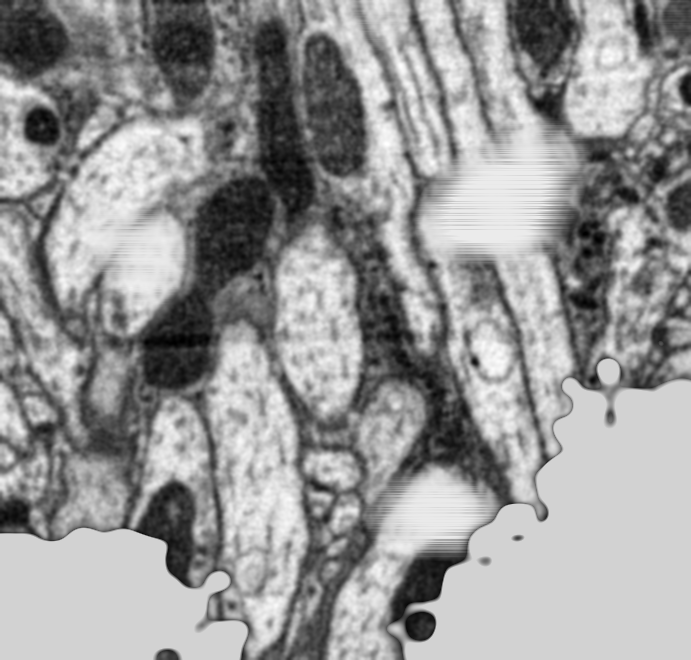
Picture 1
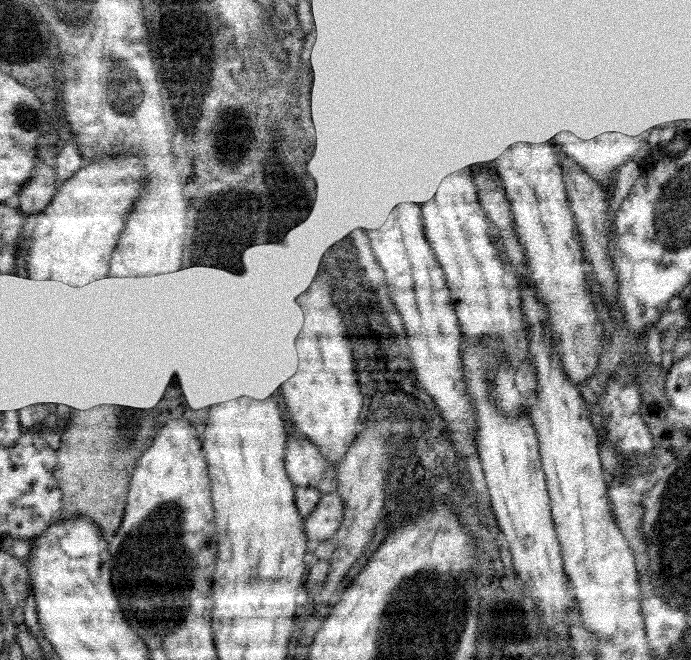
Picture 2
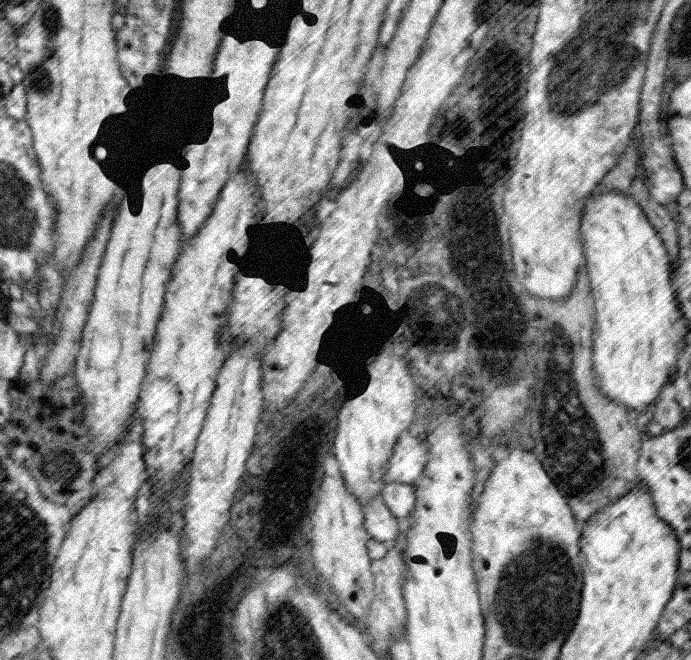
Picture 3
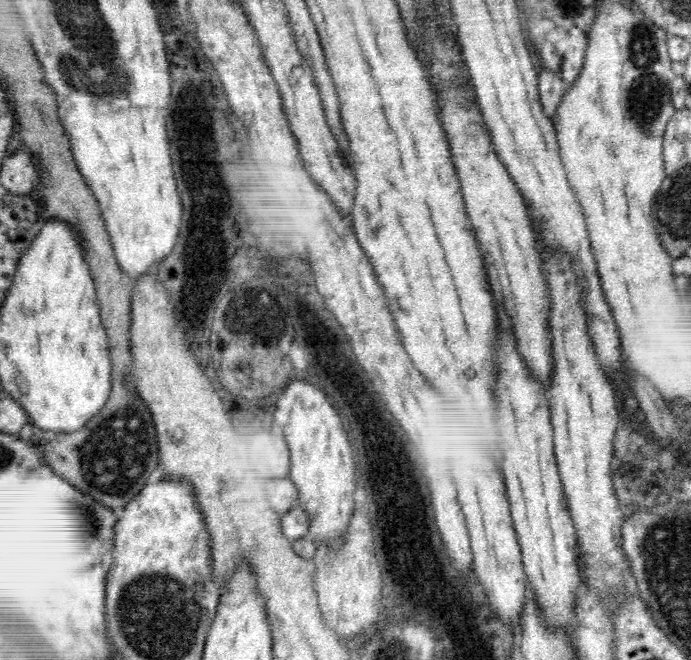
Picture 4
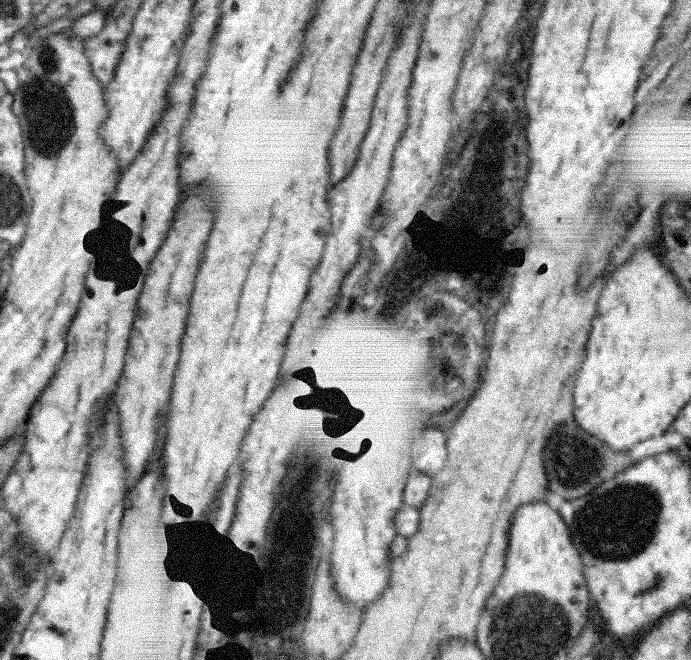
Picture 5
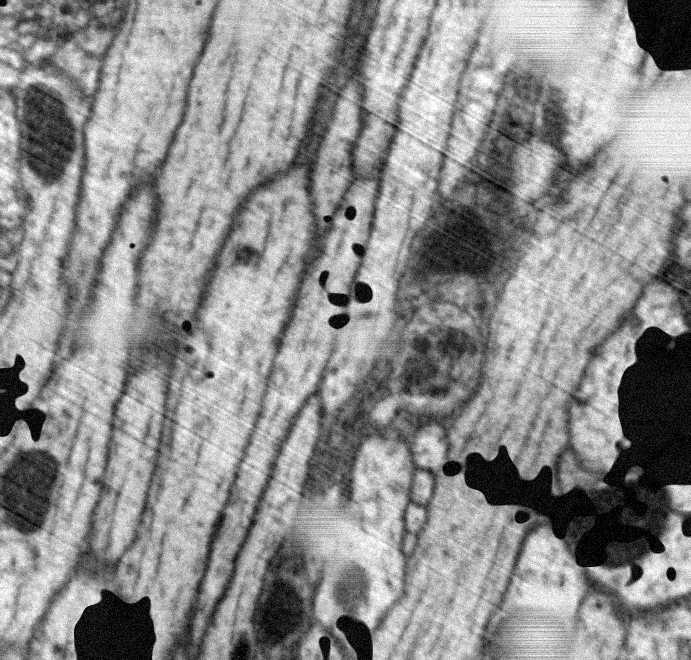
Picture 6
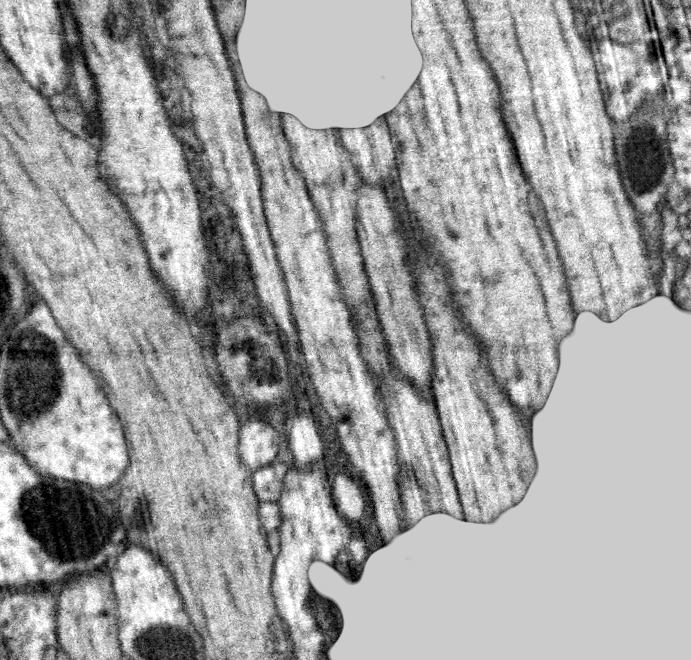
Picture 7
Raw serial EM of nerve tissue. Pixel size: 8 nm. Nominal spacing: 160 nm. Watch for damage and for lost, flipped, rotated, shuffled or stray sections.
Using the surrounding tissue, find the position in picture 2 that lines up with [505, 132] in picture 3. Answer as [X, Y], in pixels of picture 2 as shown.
[185, 132]

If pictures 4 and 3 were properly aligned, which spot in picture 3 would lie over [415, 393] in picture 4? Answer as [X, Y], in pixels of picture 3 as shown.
[275, 393]

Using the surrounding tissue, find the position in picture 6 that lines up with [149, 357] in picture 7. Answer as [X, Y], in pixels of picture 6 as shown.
[541, 357]

